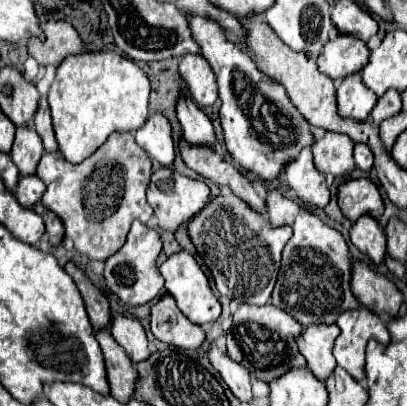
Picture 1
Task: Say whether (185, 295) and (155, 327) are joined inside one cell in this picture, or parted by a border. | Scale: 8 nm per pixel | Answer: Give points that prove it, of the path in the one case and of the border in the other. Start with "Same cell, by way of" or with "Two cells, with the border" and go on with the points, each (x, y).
Two cells, with the border (168, 294), (175, 299), (179, 312), (182, 312), (183, 316), (187, 317), (187, 320), (193, 321), (196, 325), (204, 328)

